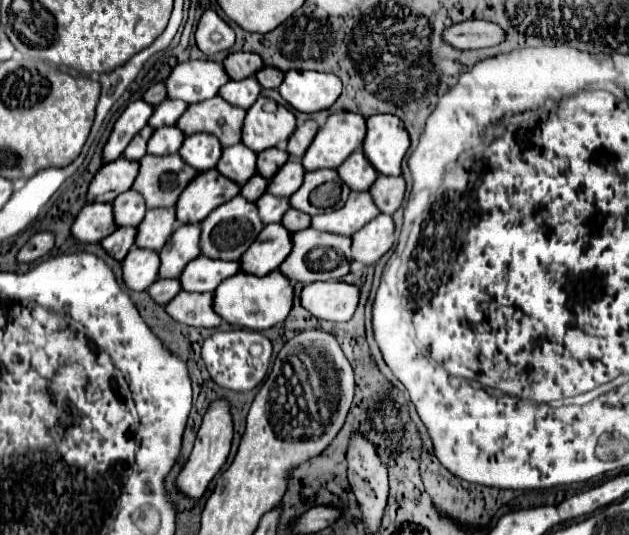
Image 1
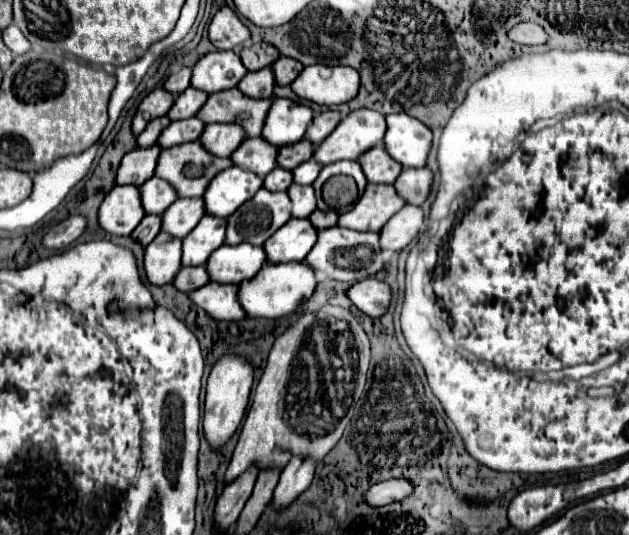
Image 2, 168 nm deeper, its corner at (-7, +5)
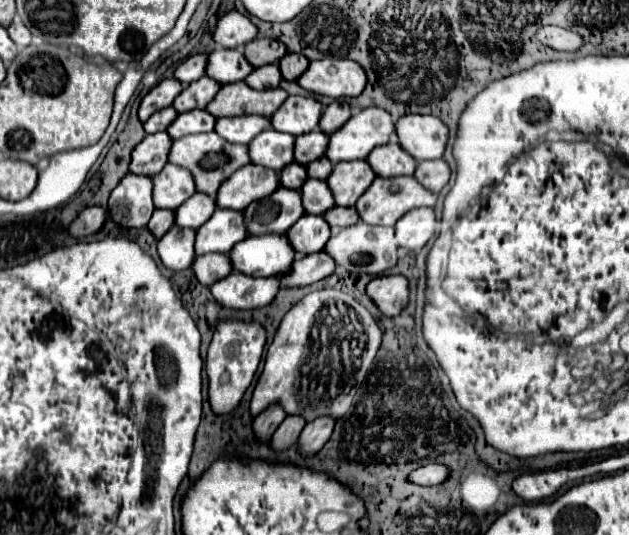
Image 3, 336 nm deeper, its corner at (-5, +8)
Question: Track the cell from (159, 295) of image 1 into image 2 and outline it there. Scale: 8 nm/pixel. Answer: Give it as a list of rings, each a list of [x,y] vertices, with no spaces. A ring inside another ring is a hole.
[[[199,265],[199,267],[181,267],[173,285],[175,289],[183,291],[183,293],[189,293],[193,289],[199,289],[203,287],[205,283],[209,281],[209,275],[205,271],[205,265]]]

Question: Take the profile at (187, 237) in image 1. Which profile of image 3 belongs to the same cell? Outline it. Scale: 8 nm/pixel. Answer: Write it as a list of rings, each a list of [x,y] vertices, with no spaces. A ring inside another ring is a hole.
[[[219,208],[213,218],[197,230],[197,254],[229,252],[249,236],[245,216],[239,210]]]

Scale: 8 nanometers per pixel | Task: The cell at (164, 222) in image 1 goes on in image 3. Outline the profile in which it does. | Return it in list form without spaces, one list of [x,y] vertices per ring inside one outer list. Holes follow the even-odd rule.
[[[197,192],[185,204],[181,204],[181,208],[175,210],[177,212],[177,224],[199,228],[213,216],[215,210],[217,210],[215,198]]]

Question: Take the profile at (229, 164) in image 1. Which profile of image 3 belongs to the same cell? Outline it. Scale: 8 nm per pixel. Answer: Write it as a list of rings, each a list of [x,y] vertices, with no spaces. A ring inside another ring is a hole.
[[[273,128],[261,132],[249,142],[249,154],[253,164],[271,168],[275,172],[281,172],[287,164],[291,164],[295,148],[295,136],[277,132]]]

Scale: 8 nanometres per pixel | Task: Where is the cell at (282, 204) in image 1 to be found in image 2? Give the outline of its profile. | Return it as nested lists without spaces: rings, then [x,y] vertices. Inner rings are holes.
[[[291,185],[287,189],[287,195],[291,199],[291,217],[301,217],[305,219],[307,215],[311,215],[311,211],[315,211],[315,193],[313,193],[313,187],[307,185]]]

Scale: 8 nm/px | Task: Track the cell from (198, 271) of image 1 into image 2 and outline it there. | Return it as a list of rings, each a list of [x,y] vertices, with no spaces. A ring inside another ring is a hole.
[[[239,243],[235,247],[223,245],[223,247],[215,249],[211,253],[211,259],[207,259],[205,269],[207,269],[211,281],[217,281],[217,283],[241,283],[243,279],[251,279],[265,263],[267,263],[267,259],[265,259],[263,247],[251,247],[249,243]]]

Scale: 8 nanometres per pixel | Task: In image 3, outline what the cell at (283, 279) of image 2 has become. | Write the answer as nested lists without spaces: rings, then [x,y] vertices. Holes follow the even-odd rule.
[[[325,252],[299,256],[297,264],[293,264],[293,272],[289,272],[289,276],[281,276],[281,282],[283,286],[289,286],[289,288],[307,286],[327,278],[335,270],[335,266],[337,264],[333,262],[333,258],[327,256]]]

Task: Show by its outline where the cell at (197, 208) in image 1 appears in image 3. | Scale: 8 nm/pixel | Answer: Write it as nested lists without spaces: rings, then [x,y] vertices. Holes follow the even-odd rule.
[[[247,164],[239,168],[217,192],[217,206],[231,210],[245,210],[251,202],[271,196],[281,186],[275,170]]]

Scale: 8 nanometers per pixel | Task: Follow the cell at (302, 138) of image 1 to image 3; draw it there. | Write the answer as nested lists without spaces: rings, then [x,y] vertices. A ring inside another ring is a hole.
[[[335,100],[323,110],[319,128],[329,136],[331,132],[337,132],[349,118],[351,118],[351,106],[345,100]]]

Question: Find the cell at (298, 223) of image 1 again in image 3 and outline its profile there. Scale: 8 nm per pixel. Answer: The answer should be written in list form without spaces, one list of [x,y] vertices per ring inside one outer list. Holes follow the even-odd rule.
[[[355,206],[351,208],[333,208],[325,214],[325,220],[329,220],[329,226],[337,226],[337,228],[347,228],[347,226],[353,226],[359,222],[359,214],[355,210]]]

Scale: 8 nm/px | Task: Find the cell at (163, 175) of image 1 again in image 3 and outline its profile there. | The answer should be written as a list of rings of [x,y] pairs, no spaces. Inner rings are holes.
[[[213,131],[209,134],[193,134],[193,136],[183,136],[179,140],[173,140],[169,162],[181,164],[183,168],[189,168],[189,172],[193,172],[193,178],[197,180],[197,192],[203,192],[203,194],[209,194],[215,198],[219,186],[235,170],[249,164],[251,158],[249,158],[249,146],[247,144],[231,144]]]

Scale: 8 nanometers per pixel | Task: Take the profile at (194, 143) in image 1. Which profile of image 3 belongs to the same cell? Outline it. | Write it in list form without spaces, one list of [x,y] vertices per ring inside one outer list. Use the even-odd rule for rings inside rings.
[[[245,114],[245,116],[233,116],[233,118],[219,118],[215,132],[219,136],[225,136],[225,140],[233,144],[249,144],[257,134],[261,134],[269,126],[271,126],[271,120],[267,116]]]

